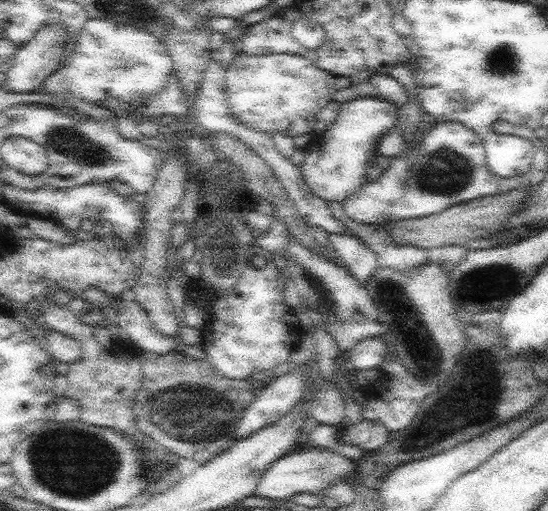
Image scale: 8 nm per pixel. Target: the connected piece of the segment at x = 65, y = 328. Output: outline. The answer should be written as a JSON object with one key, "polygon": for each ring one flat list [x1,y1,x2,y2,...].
{"polygon":[[55,303,42,307,37,305,33,309,36,323,42,324,51,329,55,328,61,333,75,338,83,349,83,358,75,364,69,365,69,372,66,374,68,388,63,398,75,398,81,406,80,419,87,424,94,424,103,428,112,428,117,432,122,432,127,438,133,438,137,446,143,448,143,454,147,454,147,462,169,462,169,452,161,456,163,448,159,448,153,440,149,440,143,432,139,432,135,424,133,412,133,400,137,397,141,383,143,383,143,370,136,355,131,358,105,352,103,346,99,344,94,336,94,327,85,324,80,320,80,316,71,312,67,305,56,305]]}

